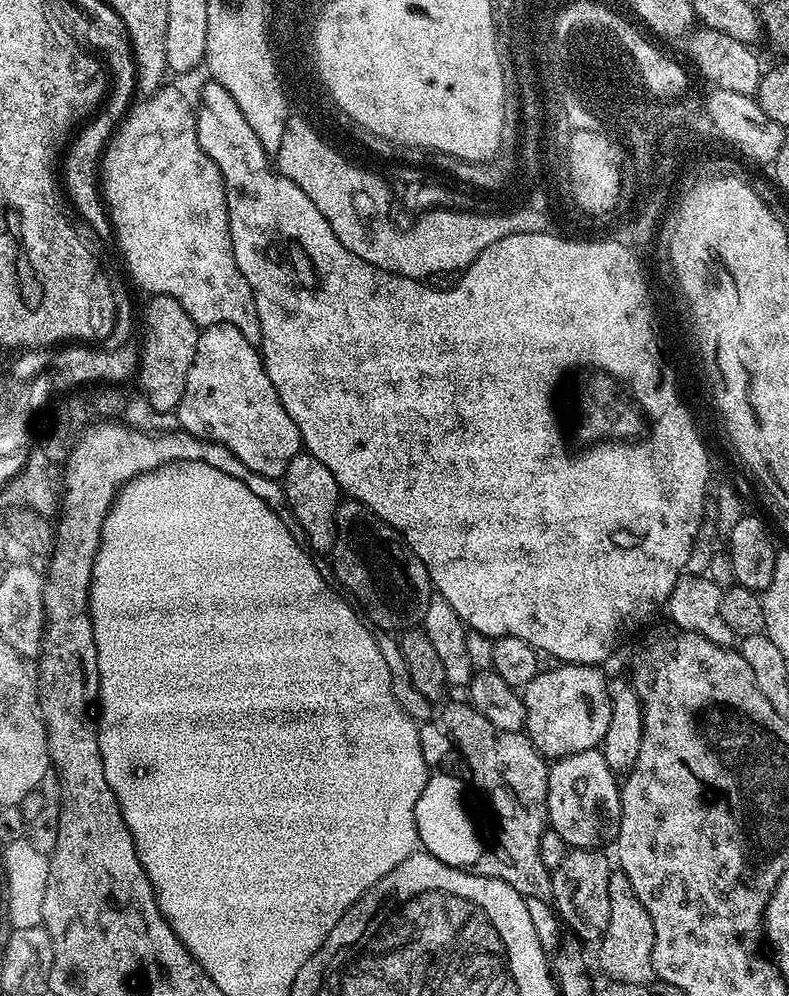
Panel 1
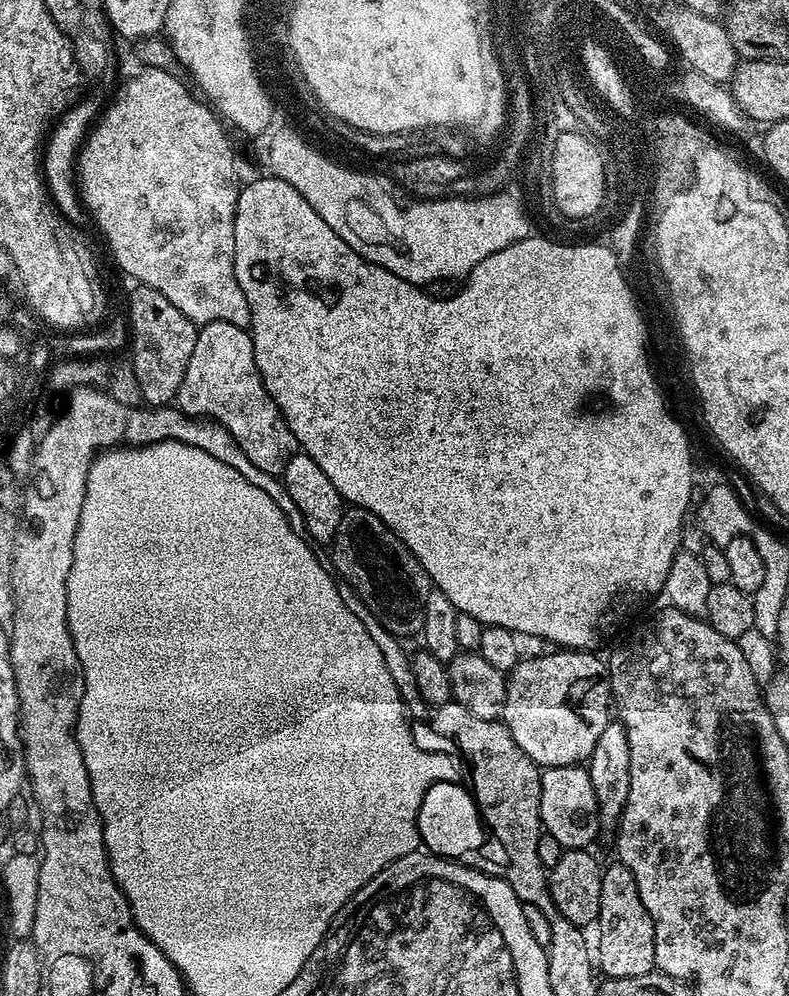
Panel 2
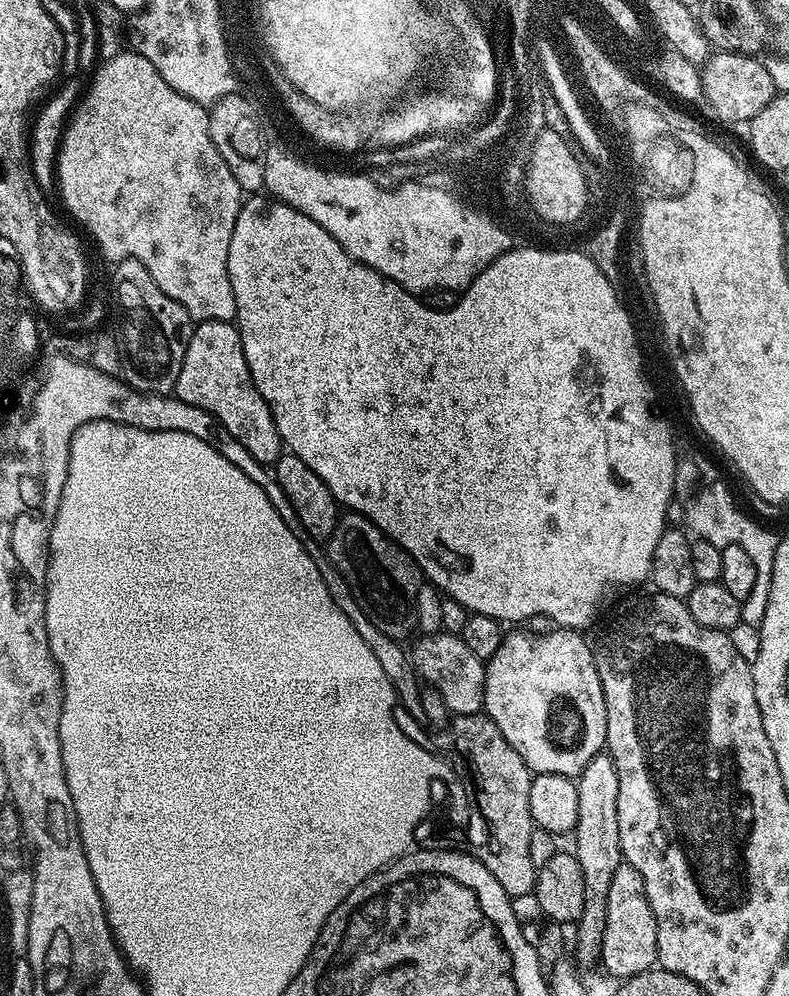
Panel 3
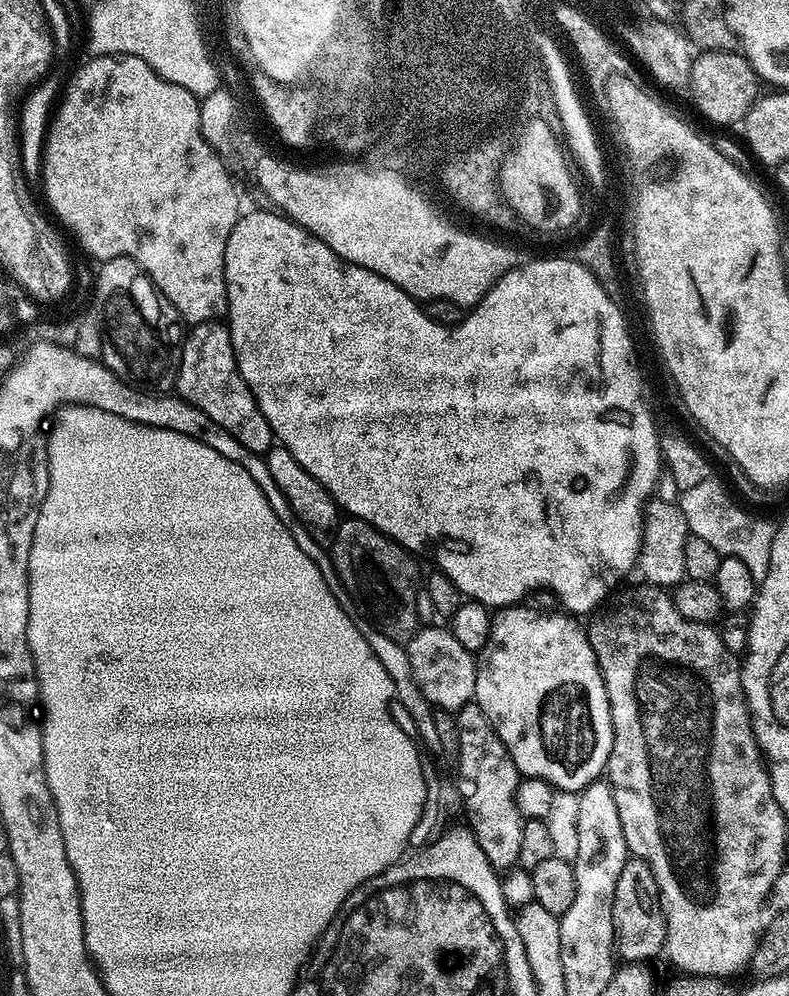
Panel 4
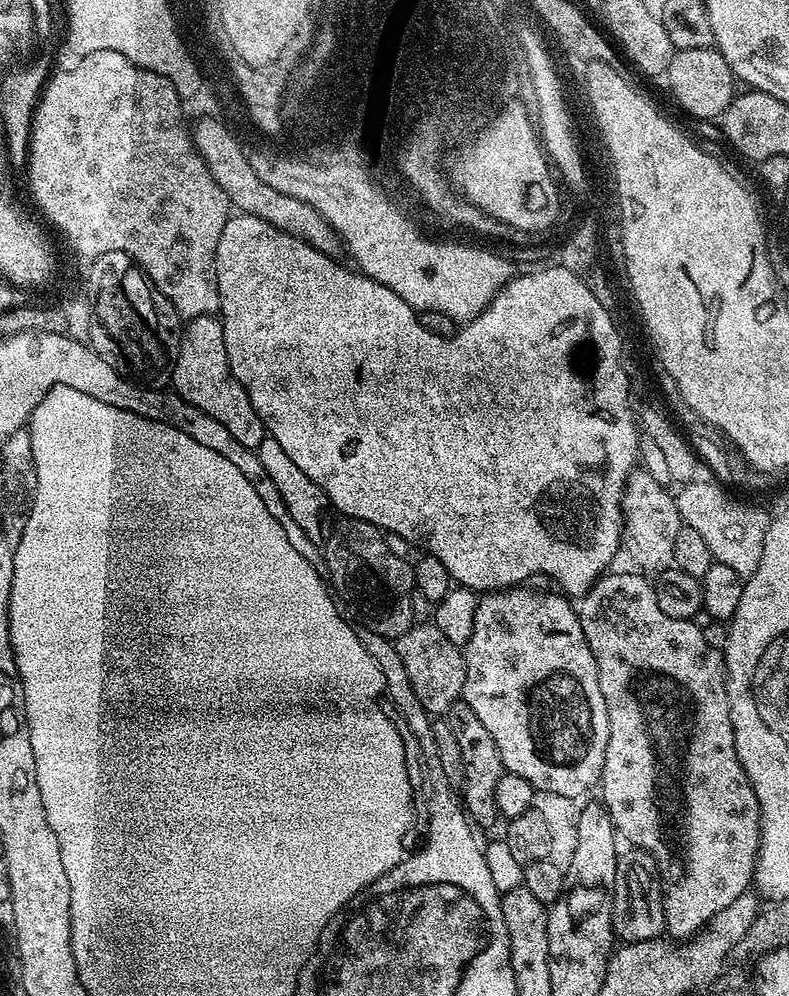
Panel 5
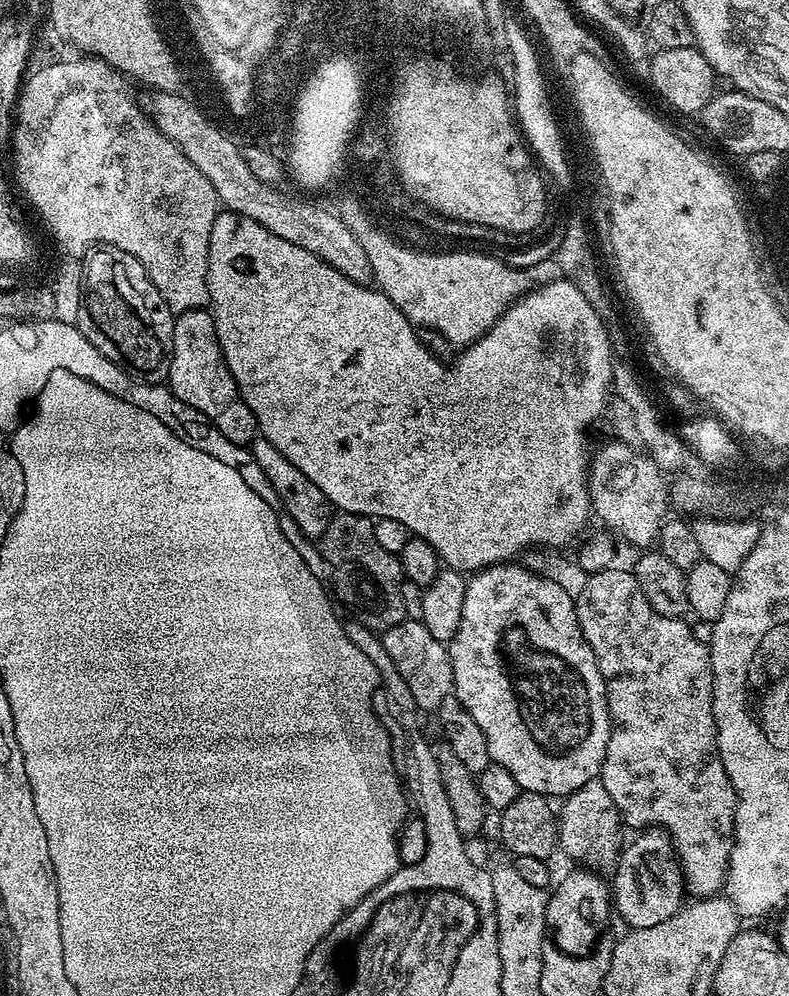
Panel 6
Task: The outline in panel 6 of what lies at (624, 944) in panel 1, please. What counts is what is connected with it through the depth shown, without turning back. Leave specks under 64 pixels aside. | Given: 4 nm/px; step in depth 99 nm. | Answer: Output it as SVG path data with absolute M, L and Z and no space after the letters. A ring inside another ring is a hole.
M662 828L643 829L619 853L614 865L616 877L610 880L610 900L614 912L628 923L629 929L655 926L676 914L685 903L686 889L680 860L672 839Z

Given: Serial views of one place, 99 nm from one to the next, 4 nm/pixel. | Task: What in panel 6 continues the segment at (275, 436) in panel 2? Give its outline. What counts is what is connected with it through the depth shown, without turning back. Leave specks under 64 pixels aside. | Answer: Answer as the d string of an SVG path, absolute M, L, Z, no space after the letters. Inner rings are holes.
M195 308L179 313L175 321L174 346L166 381L167 387L172 387L169 388L171 395L200 413L213 428L230 438L230 442L241 446L251 445L258 436L256 419L240 397L238 386L226 366L211 311L208 308Z

